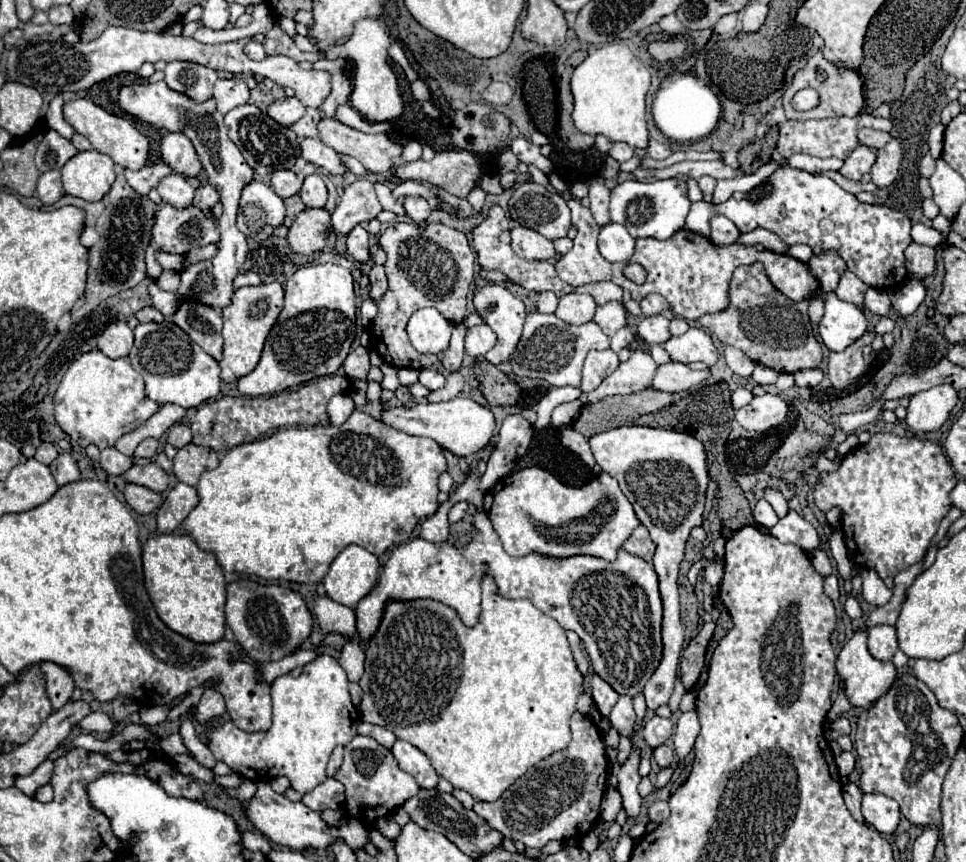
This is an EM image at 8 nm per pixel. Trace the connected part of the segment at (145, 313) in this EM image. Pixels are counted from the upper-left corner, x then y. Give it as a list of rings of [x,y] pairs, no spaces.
[[[144,307],[144,309],[140,309],[140,311],[136,313],[136,317],[138,317],[140,323],[150,323],[150,321],[160,323],[160,321],[164,319],[164,315],[162,315],[158,309],[154,309],[154,307]]]

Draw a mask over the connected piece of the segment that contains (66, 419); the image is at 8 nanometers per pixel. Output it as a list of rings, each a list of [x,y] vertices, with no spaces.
[[[90,351],[78,356],[54,395],[56,421],[80,447],[88,447],[90,443],[98,449],[114,447],[124,433],[148,421],[156,411],[158,403],[146,399],[142,375],[134,371],[130,359],[110,359],[102,351]]]

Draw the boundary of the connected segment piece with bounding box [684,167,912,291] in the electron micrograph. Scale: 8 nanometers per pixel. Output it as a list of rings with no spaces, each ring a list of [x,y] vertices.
[[[792,167],[778,169],[774,175],[770,175],[770,183],[772,195],[758,199],[758,203],[736,199],[728,199],[722,205],[704,201],[692,203],[684,227],[708,237],[708,221],[718,213],[734,221],[742,233],[748,233],[758,225],[776,233],[786,245],[806,243],[814,253],[834,249],[848,263],[848,269],[874,289],[888,291],[890,285],[900,285],[906,281],[908,273],[904,263],[904,249],[912,243],[912,221],[906,213],[878,203],[860,203],[852,193],[838,187],[832,179],[816,177]]]

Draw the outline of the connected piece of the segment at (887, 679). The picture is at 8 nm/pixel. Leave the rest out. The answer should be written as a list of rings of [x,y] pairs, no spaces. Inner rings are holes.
[[[856,631],[854,637],[850,641],[846,641],[846,645],[842,647],[842,651],[836,659],[836,671],[838,671],[840,679],[844,681],[844,691],[850,699],[850,703],[856,707],[868,707],[874,701],[878,701],[878,697],[886,695],[888,689],[894,685],[896,673],[898,673],[892,661],[874,659],[866,647],[866,641],[868,641],[868,633]]]

